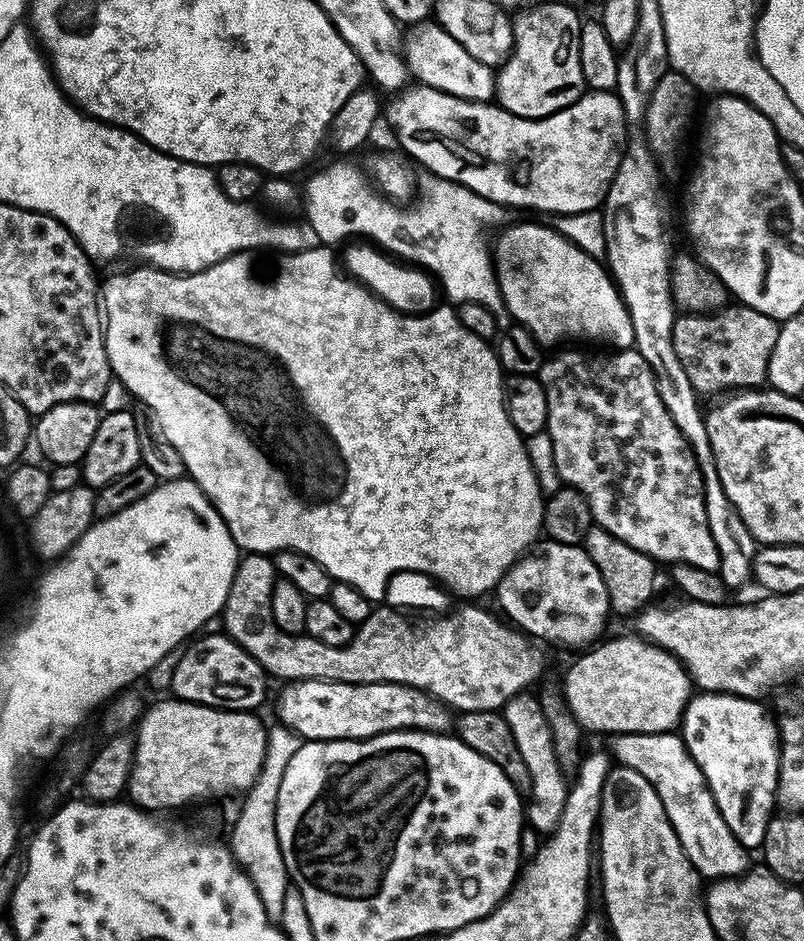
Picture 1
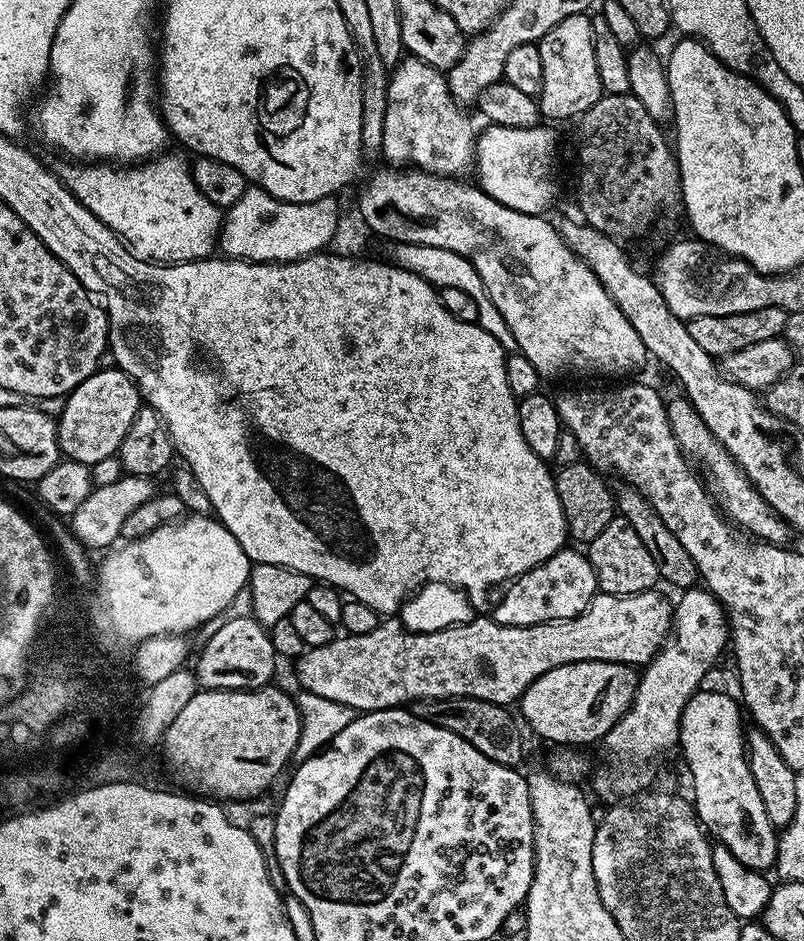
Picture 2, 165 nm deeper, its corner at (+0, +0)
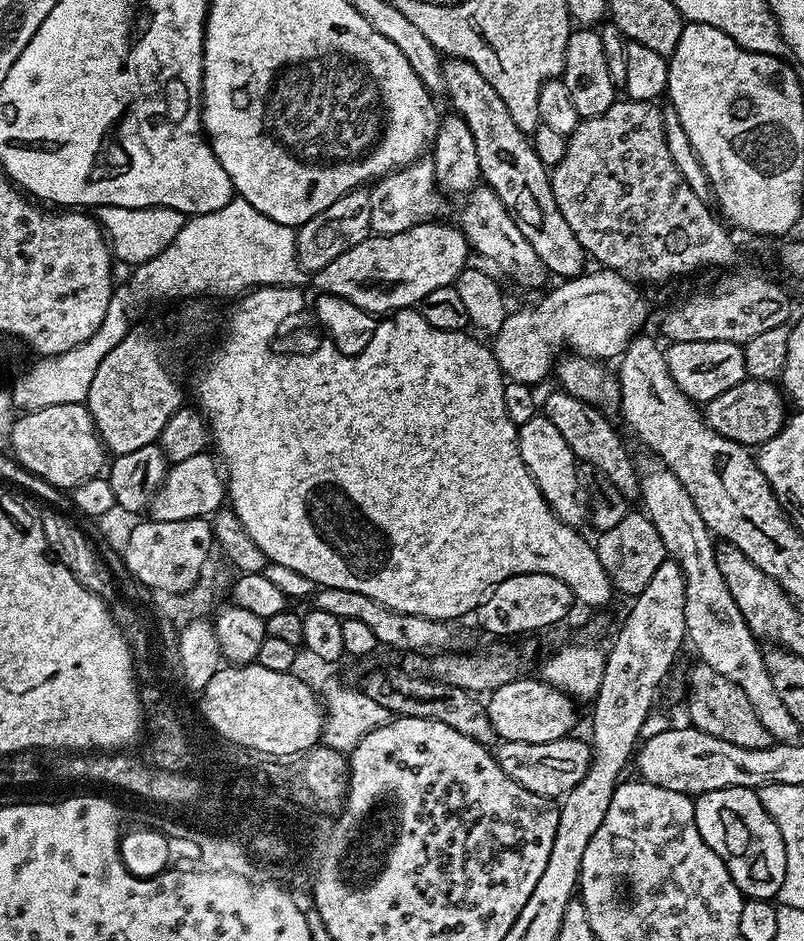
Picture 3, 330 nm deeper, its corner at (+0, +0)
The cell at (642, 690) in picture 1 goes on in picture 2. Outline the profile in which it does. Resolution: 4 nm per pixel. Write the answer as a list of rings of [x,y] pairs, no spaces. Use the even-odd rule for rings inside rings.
[[[591,660],[590,662],[574,662],[566,666],[558,666],[542,678],[530,685],[518,701],[524,720],[544,740],[556,744],[552,746],[584,746],[603,741],[604,735],[628,713],[628,707],[636,696],[638,672],[631,664],[619,664],[609,660]]]

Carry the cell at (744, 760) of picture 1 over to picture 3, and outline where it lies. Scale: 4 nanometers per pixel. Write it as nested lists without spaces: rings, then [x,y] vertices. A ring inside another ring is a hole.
[[[723,788],[710,790],[695,797],[698,834],[724,859],[734,886],[750,900],[772,900],[779,897],[782,882],[786,878],[786,846],[782,834],[766,814],[760,794],[754,788]]]

